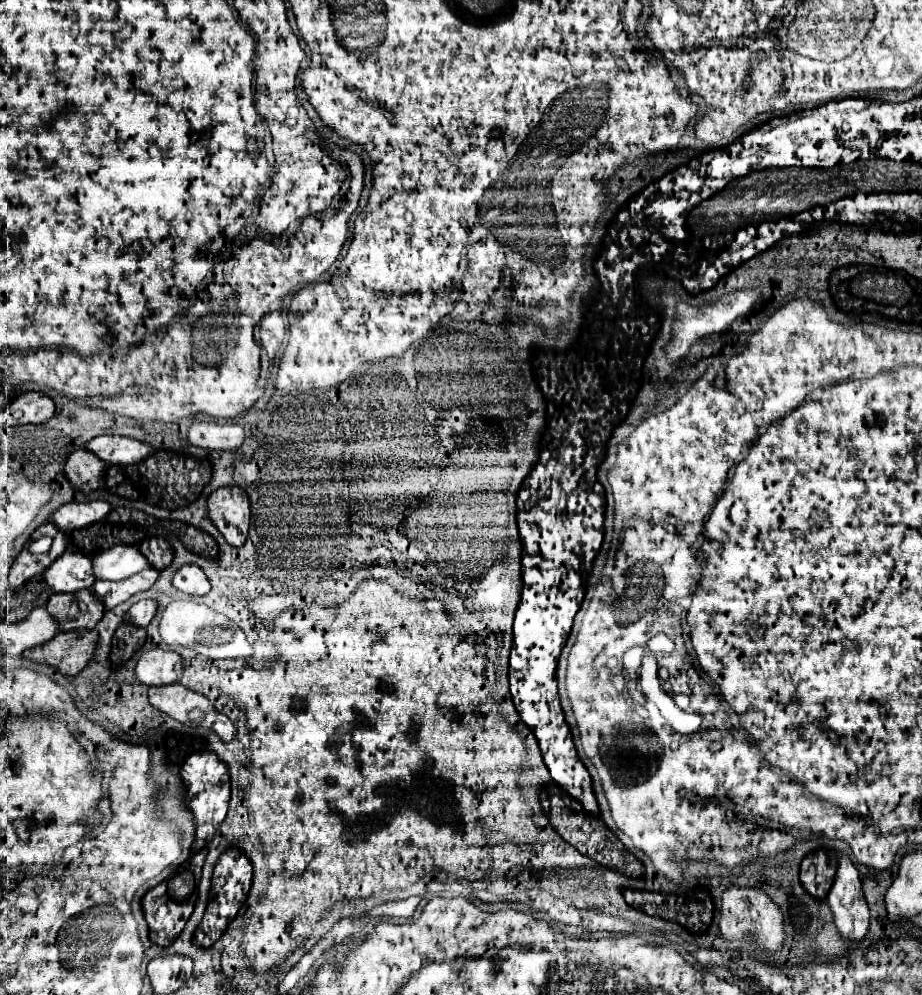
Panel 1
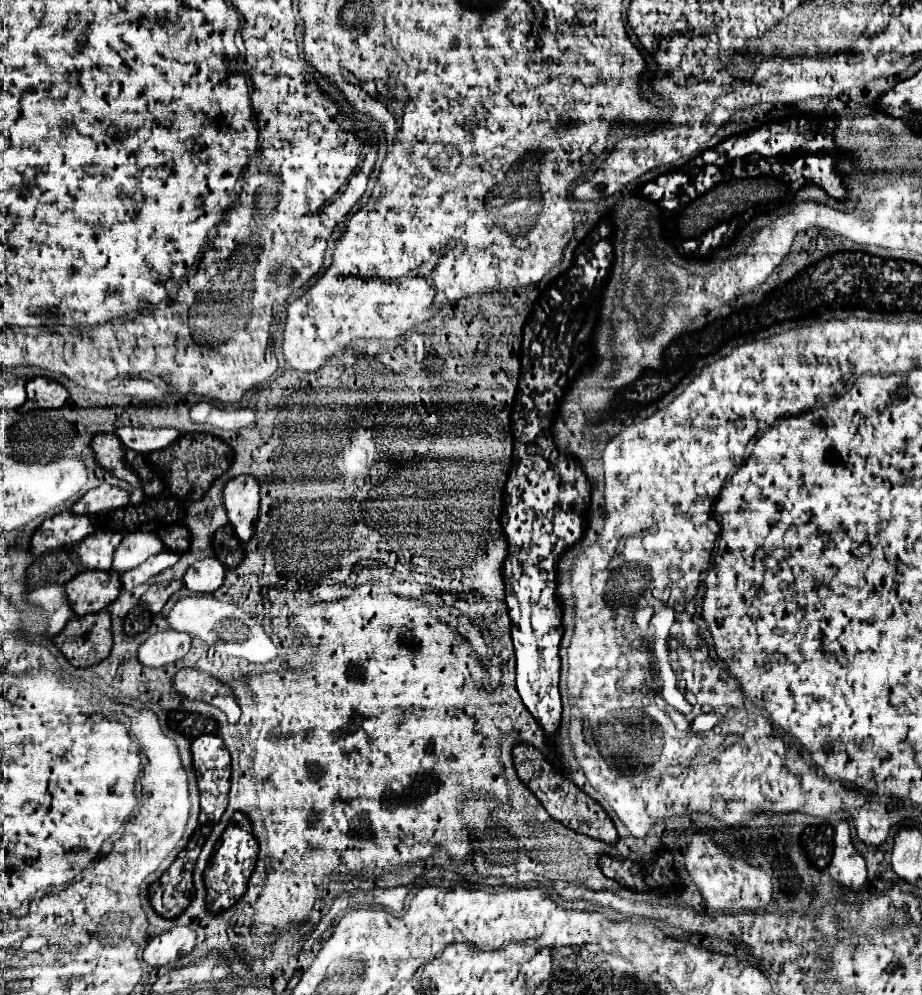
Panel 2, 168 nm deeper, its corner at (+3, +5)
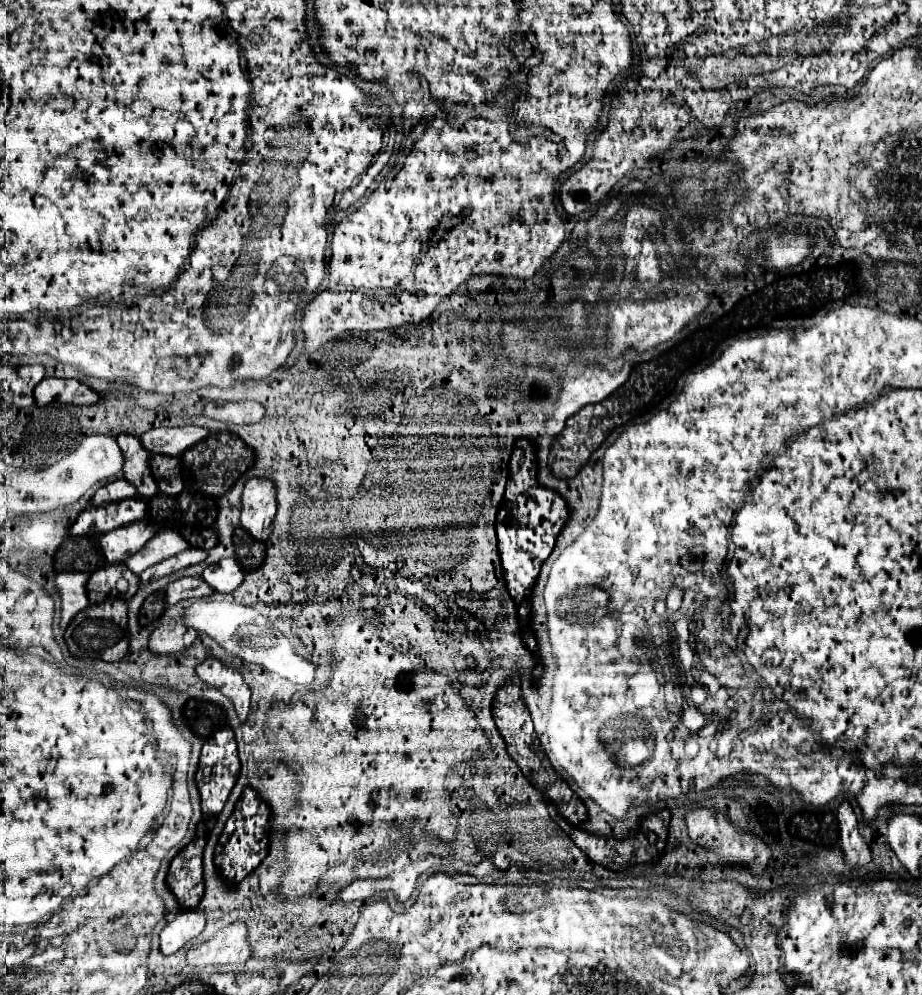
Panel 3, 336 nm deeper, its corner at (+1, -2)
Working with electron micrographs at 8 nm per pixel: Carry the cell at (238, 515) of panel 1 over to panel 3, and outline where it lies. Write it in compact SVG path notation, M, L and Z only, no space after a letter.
M249 479L241 497L241 525L257 541L267 541L277 511L273 481Z

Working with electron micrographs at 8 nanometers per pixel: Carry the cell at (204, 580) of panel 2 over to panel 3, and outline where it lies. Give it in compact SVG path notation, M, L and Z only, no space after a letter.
M221 559L203 571L203 579L219 593L235 591L243 581L243 571L235 559Z

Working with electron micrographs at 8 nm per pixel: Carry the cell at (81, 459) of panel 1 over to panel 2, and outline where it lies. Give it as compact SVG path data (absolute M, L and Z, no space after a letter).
M113 432L109 434L97 434L91 442L91 448L97 454L97 462L99 466L107 468L113 476L129 482L133 486L131 492L131 502L137 504L143 498L143 488L141 488L141 480L139 476L125 464L125 448L121 444L121 440L117 440L117 436Z

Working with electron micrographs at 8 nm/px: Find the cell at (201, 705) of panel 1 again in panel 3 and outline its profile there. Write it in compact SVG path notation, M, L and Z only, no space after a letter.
M207 659L205 663L201 663L195 669L195 673L207 685L215 687L227 699L231 699L231 703L235 705L237 717L241 719L241 723L245 723L247 713L249 713L249 697L251 697L251 691L249 691L247 683L243 681L243 677L239 673L233 671L233 669L229 669L229 667L225 667L217 659Z

